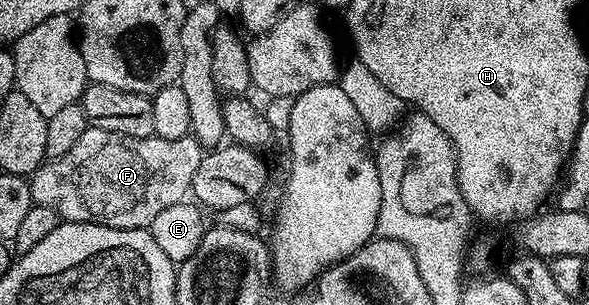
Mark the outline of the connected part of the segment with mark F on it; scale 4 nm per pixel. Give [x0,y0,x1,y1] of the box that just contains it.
[30,126,204,229]

